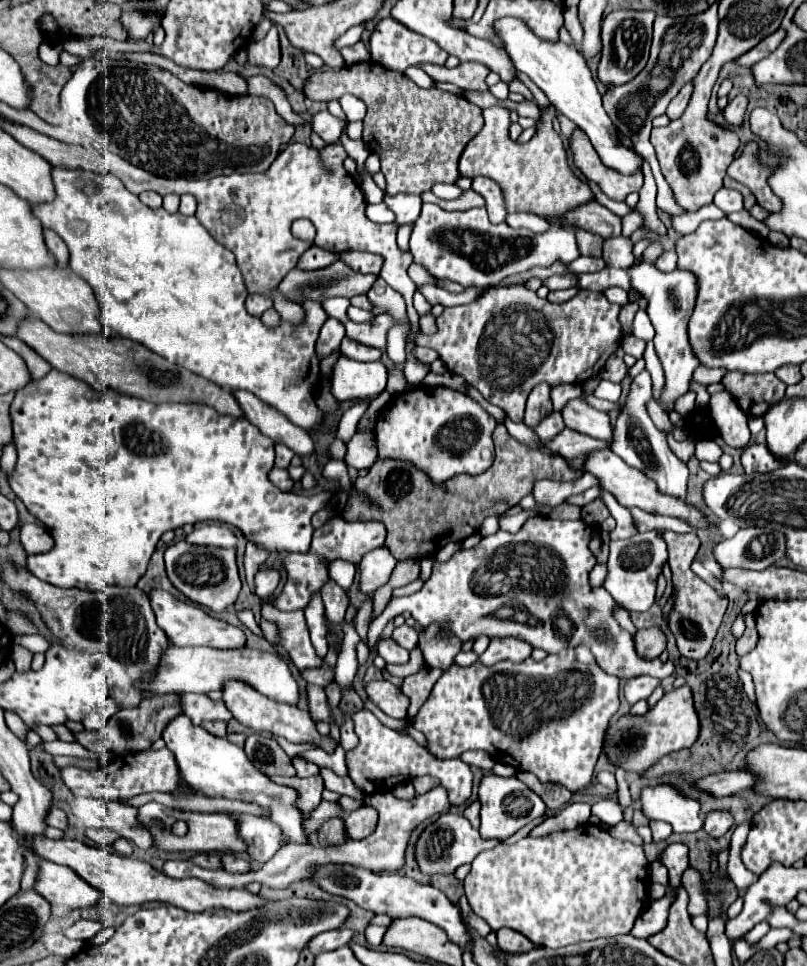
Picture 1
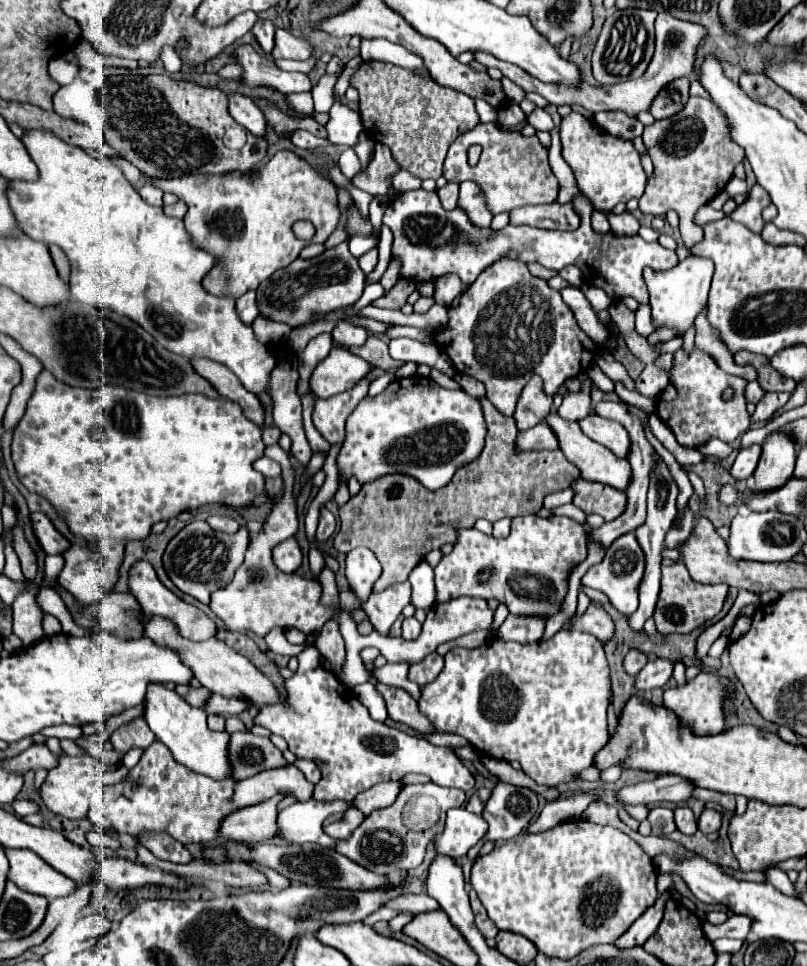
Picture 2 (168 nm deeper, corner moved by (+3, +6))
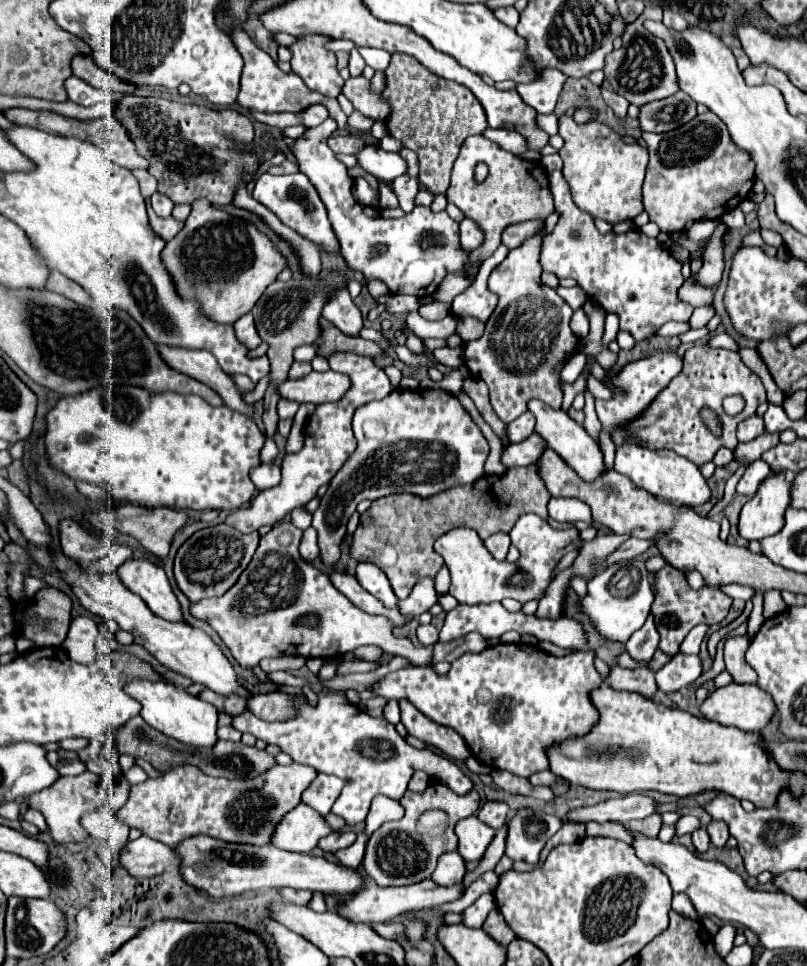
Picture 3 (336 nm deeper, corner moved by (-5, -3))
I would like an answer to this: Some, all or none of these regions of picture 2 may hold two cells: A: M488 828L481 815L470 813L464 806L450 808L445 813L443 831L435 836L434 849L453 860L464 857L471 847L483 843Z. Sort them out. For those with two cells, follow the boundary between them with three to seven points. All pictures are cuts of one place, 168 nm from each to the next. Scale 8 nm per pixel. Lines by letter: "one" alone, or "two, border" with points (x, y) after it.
A: one

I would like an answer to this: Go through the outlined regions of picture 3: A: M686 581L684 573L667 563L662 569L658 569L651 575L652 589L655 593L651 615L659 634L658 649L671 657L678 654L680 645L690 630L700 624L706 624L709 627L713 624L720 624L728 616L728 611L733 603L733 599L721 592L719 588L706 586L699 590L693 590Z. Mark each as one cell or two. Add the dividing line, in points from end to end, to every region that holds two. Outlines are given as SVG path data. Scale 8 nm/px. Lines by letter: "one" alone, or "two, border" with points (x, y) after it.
A: one

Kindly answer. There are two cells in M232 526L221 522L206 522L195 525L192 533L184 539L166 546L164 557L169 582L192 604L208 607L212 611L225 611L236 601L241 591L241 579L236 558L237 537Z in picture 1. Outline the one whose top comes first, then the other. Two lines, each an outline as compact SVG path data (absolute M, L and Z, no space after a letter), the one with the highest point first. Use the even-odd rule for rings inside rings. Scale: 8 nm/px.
M206 522L195 525L192 533L184 540L194 545L209 545L212 547L233 548L237 545L237 537L232 526L221 522Z
M184 539L176 540L166 546L164 557L169 582L192 604L208 607L212 611L225 611L236 601L241 591L241 579L236 558L237 550L233 548L194 545Z

